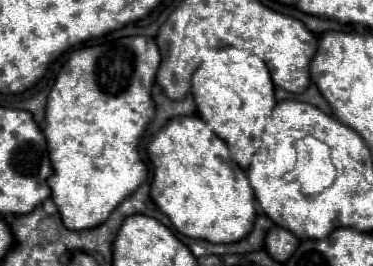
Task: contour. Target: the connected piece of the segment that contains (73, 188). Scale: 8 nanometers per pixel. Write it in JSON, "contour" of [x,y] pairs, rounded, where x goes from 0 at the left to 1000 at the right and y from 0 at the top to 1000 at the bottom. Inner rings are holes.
{"contour":[[[386,132],[209,184],[166,244],[129,350],[118,508],[145,635],[129,695],[177,861],[273,846],[391,680],[397,628],[375,590],[375,523],[418,417],[408,320],[424,244],[418,154]]]}

